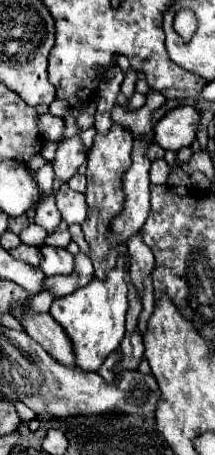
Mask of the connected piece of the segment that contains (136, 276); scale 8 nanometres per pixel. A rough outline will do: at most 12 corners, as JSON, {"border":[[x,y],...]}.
{"border":[[141,233],[127,241],[129,275],[143,293],[143,279],[155,265],[151,249]]}

